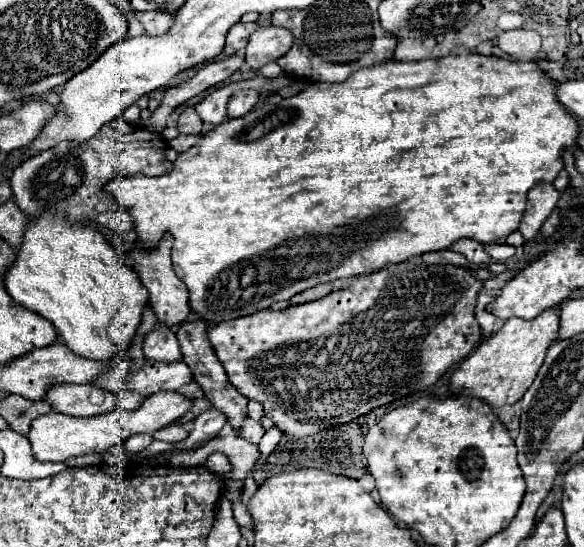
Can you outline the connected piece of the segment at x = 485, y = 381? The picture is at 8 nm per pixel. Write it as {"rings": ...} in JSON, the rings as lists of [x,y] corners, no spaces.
{"rings":[[[559,305],[543,311],[539,317],[527,321],[511,317],[503,327],[485,339],[473,355],[469,355],[451,375],[451,389],[457,395],[469,395],[487,401],[491,407],[517,403],[531,387],[539,367],[545,361],[547,349],[559,339]]]}

